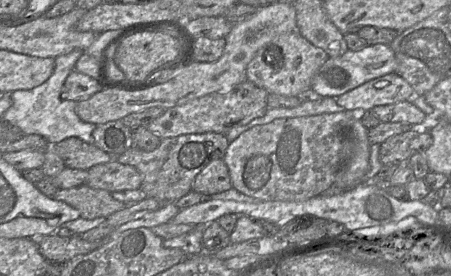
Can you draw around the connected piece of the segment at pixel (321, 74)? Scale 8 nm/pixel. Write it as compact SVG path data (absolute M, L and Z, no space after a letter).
M366 45L363 49L348 49L343 55L329 57L314 76L311 89L322 97L338 97L370 80L394 73L397 68L395 54L390 45Z

